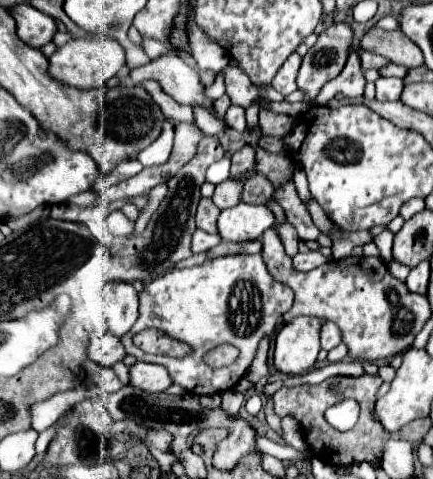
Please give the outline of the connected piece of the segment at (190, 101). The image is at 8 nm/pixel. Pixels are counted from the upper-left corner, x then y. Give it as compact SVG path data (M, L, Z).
M172 52L162 54L154 60L150 60L148 64L130 70L128 76L130 76L132 84L140 84L144 80L156 80L160 84L160 88L168 96L172 96L176 102L188 104L188 106L200 106L200 108L208 110L216 120L220 120L224 124L224 132L230 130L224 116L216 116L214 100L210 100L204 94L204 84L200 82L198 72L194 68L188 68L188 64L184 64L176 54L172 54Z

